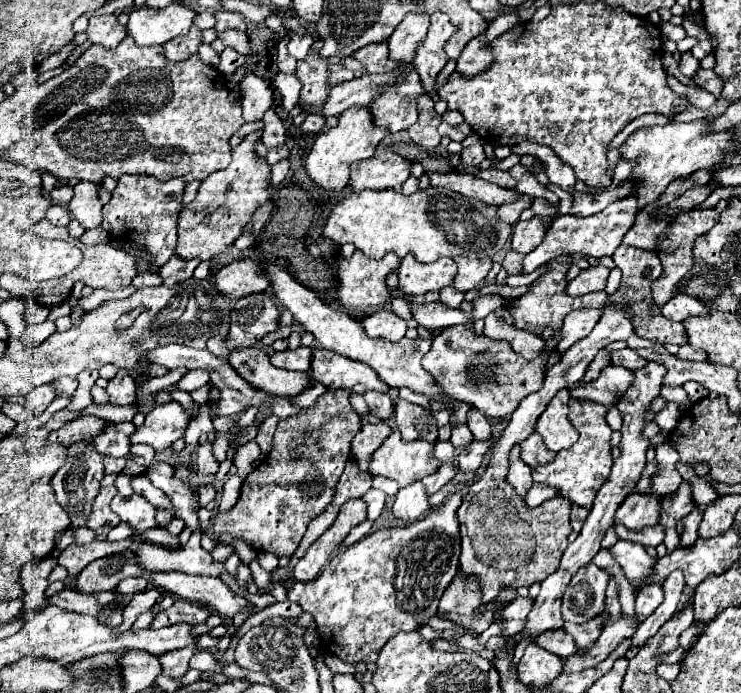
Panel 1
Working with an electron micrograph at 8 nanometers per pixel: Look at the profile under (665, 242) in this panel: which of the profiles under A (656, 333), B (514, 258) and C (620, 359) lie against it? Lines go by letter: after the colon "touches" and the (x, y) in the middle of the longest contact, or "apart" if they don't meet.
A: touches (655, 278)
B: apart
C: apart

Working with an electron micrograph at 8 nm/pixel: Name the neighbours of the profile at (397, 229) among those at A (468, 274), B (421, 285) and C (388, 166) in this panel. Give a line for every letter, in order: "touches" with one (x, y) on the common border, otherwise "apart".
A: touches (472, 258)
B: touches (424, 261)
C: touches (376, 190)

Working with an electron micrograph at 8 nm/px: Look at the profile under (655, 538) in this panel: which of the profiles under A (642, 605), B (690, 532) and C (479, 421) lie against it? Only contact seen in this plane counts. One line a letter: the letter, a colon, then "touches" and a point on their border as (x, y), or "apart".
A: apart
B: apart
C: apart

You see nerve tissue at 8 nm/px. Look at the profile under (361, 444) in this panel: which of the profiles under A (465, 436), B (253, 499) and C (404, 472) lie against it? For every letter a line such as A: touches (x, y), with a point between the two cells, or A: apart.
A: apart
B: touches (352, 439)
C: touches (375, 451)

